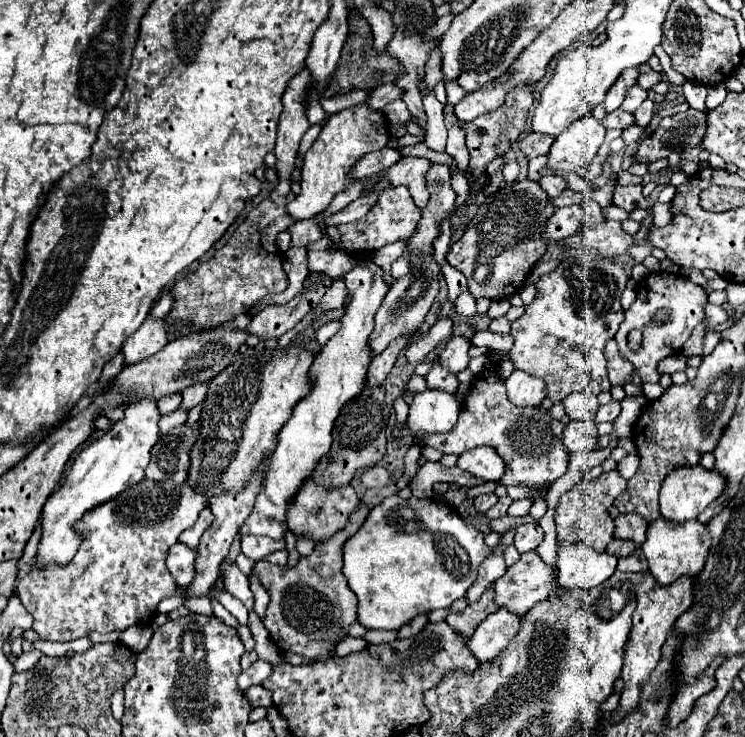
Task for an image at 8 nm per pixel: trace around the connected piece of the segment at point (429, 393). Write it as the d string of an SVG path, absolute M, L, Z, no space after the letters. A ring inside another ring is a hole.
M431 388L417 394L413 398L413 404L409 406L407 420L413 442L419 444L417 440L419 432L449 432L457 422L459 412L461 402L455 398L455 394Z

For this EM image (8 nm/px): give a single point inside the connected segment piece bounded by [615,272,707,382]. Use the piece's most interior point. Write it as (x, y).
(668, 307)

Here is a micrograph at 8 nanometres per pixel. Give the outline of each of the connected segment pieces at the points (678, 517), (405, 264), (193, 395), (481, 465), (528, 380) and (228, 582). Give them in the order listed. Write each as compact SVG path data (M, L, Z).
M701 464L677 468L663 480L661 494L659 494L661 516L679 524L685 520L697 518L699 512L703 512L715 498L719 498L725 488L727 488L727 476L723 476L717 470L707 470Z
M403 254L403 256L399 256L399 258L393 262L391 274L393 274L395 280L397 280L399 276L405 276L405 272L409 272L409 258Z
M207 380L207 382L199 382L199 384L189 386L189 388L183 392L183 402L181 402L181 408L189 410L189 408L197 406L197 404L199 404L199 402L205 398L209 384L211 384L211 382Z
M473 448L467 450L459 456L457 466L461 470L471 472L473 476L479 476L483 480L501 480L503 472L505 472L505 464L501 460L501 456L497 456L497 452L493 452L493 448Z
M513 370L505 384L507 398L517 406L539 406L541 400L547 396L545 382L523 370Z
M223 560L221 574L223 574L225 590L231 592L235 598L239 598L247 606L247 610L253 610L253 592L249 590L249 580L237 568L237 564L235 562L229 562L229 560Z

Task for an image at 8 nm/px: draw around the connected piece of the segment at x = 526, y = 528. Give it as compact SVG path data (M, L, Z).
M521 524L517 526L515 534L515 548L519 552L537 550L537 546L543 542L543 530L539 524Z

